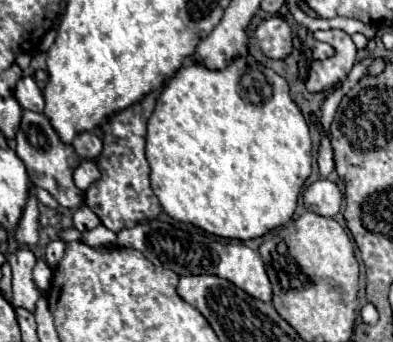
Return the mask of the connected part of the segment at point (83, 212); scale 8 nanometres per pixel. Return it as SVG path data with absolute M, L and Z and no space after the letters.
M80 207L76 213L74 213L74 227L78 231L84 231L88 227L98 227L100 225L100 219L98 215L94 215L88 207Z

